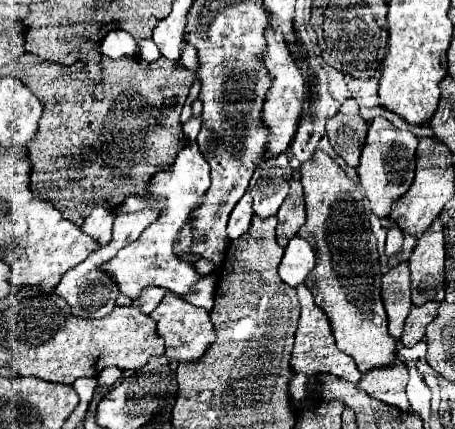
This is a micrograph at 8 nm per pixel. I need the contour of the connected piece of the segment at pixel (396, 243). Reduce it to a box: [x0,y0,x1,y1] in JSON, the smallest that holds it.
[386,226,404,254]

